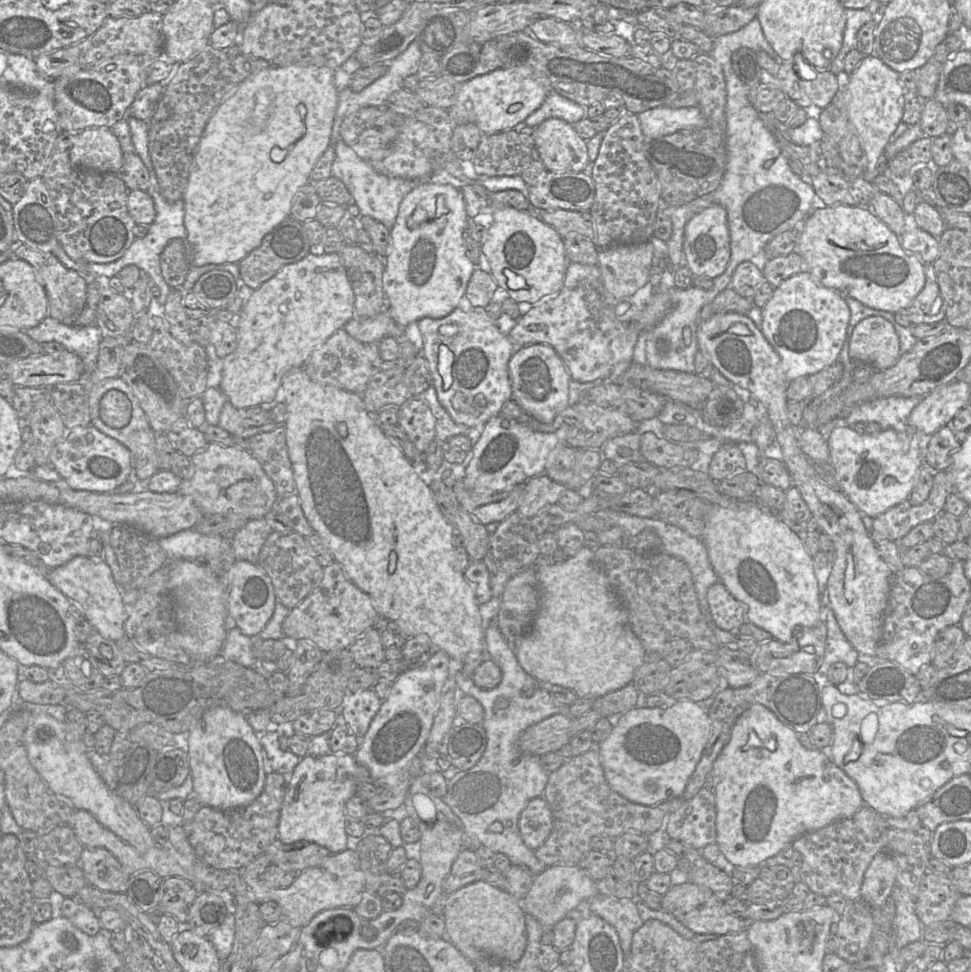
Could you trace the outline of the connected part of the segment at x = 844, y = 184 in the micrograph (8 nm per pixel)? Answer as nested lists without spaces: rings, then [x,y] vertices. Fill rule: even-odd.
[[[820,171],[818,174],[811,176],[810,180],[816,195],[826,206],[837,204],[857,205],[850,194],[850,181],[840,174]]]

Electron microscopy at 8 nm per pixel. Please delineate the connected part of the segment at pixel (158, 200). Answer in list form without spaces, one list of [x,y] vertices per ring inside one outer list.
[[[150,185],[147,193],[151,196],[154,202],[156,217],[154,222],[149,226],[148,233],[145,237],[135,239],[130,247],[126,250],[121,258],[114,262],[105,263],[105,264],[89,264],[89,263],[77,263],[72,260],[61,247],[58,245],[52,254],[57,257],[57,259],[68,269],[74,270],[78,272],[80,275],[84,277],[98,277],[104,276],[107,278],[117,277],[118,274],[122,269],[127,266],[135,265],[138,267],[142,273],[146,273],[154,282],[154,284],[160,290],[160,296],[158,297],[158,301],[161,304],[166,303],[166,299],[168,294],[171,291],[171,287],[165,282],[161,267],[160,267],[160,255],[166,245],[172,239],[183,239],[186,240],[187,238],[187,231],[184,225],[184,216],[185,216],[185,209],[184,209],[184,201],[180,200],[174,203],[168,203],[164,200],[164,198],[159,193],[159,190],[154,190],[152,185]]]

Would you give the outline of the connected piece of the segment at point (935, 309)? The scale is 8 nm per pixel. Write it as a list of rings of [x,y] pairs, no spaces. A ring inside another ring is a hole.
[[[933,263],[923,265],[925,285],[907,308],[912,325],[941,322],[946,315],[946,302],[941,295]]]

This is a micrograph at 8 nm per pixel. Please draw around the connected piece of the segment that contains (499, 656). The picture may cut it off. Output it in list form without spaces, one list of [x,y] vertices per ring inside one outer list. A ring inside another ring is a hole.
[[[496,620],[485,630],[485,651],[487,657],[494,660],[501,669],[502,679],[498,686],[493,689],[479,688],[472,677],[464,676],[461,672],[456,674],[455,681],[461,691],[477,699],[484,708],[485,715],[481,725],[487,735],[486,749],[474,767],[457,772],[447,781],[447,793],[441,799],[461,820],[468,846],[484,845],[495,853],[506,855],[512,864],[521,865],[533,875],[537,875],[545,870],[546,865],[525,845],[519,832],[518,820],[528,802],[543,795],[549,772],[541,766],[540,756],[521,752],[517,747],[517,740],[528,727],[552,715],[568,713],[569,706],[578,697],[573,691],[561,686],[566,705],[555,706],[552,694],[520,666],[513,647],[504,638]],[[524,685],[538,688],[532,696],[526,697],[522,694]],[[500,697],[508,700],[507,708],[496,709],[495,703]],[[494,822],[502,824],[502,832],[489,832],[488,827]]]

